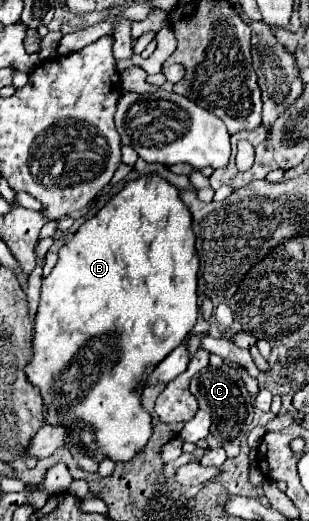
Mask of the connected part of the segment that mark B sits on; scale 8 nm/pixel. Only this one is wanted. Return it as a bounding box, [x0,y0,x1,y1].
[24,174,198,462]

